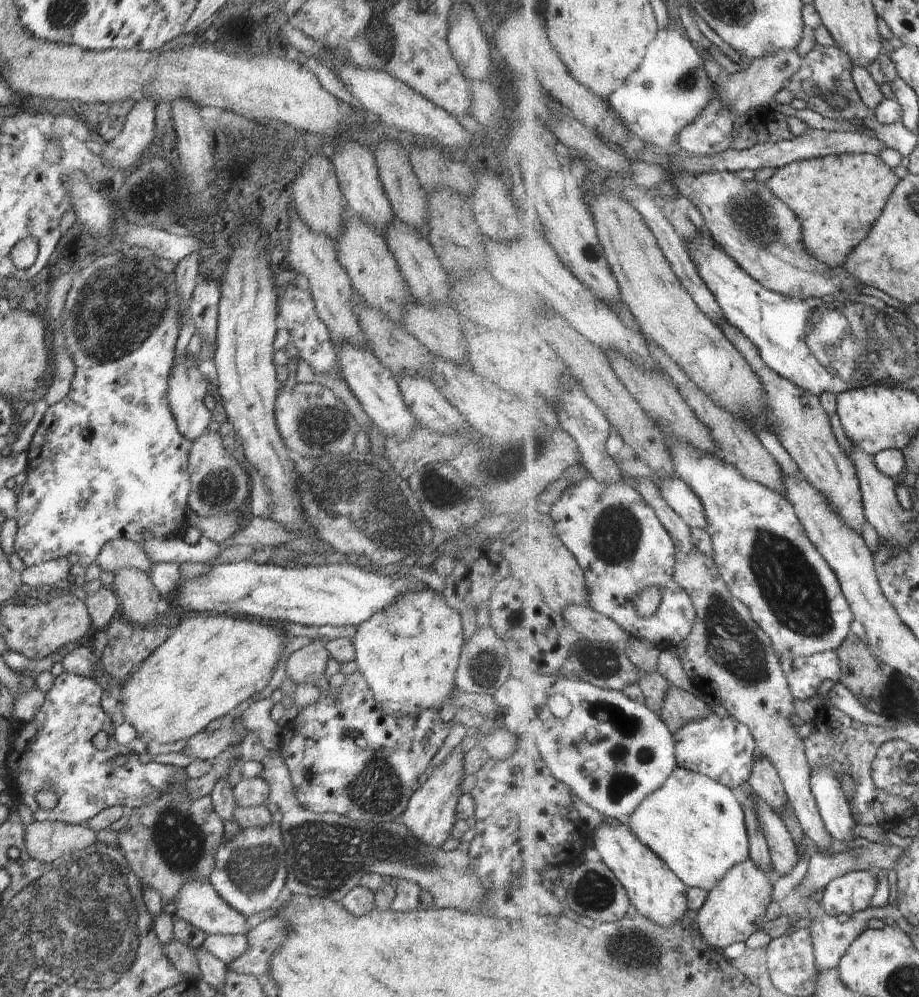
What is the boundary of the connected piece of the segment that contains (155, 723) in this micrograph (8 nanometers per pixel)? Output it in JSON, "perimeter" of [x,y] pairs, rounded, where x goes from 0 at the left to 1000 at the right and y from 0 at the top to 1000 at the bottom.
{"perimeter":[[[208,616],[207,618],[200,618],[197,621],[195,627],[184,633],[182,641],[172,650],[152,666],[152,668],[145,673],[134,685],[134,696],[128,699],[128,711],[135,718],[135,724],[143,726],[148,732],[149,740],[152,740],[156,744],[168,743],[174,746],[183,744],[194,744],[196,742],[207,740],[214,734],[221,733],[231,722],[235,720],[246,720],[247,716],[252,714],[260,706],[268,704],[268,702],[274,701],[274,698],[279,697],[279,694],[287,692],[292,688],[296,675],[299,673],[303,662],[307,660],[307,654],[309,654],[310,643],[313,640],[307,631],[298,630],[298,628],[292,628],[292,626],[285,626],[283,621],[273,621],[269,618],[261,617],[247,617],[247,616]]]}

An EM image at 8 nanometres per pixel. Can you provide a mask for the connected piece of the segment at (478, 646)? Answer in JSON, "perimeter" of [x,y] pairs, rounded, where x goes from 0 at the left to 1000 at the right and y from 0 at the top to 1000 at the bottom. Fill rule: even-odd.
{"perimeter":[[[535,628],[519,630],[514,640],[506,642],[501,656],[501,664],[495,678],[495,688],[505,694],[524,695],[540,698],[542,690],[548,688],[564,676],[552,657],[548,643],[540,638]]]}

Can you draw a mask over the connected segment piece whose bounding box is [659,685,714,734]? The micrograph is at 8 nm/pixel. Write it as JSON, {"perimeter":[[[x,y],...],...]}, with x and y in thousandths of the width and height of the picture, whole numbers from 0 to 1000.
{"perimeter":[[[731,687],[727,692],[723,710],[717,716],[720,722],[732,732],[732,736],[736,736],[746,726],[775,718],[777,714],[773,709],[771,703],[762,702],[753,694],[746,693],[740,688]]]}

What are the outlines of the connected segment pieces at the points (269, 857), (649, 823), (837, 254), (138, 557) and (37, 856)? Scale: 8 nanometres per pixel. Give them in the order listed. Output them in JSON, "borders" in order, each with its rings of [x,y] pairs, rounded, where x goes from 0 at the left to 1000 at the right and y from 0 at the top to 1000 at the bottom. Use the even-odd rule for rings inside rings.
{"borders":[[[[266,830],[249,845],[239,845],[233,859],[235,865],[226,885],[248,909],[270,920],[303,907],[312,880],[310,849],[304,830]]],[[[739,768],[724,788],[697,806],[684,827],[751,892],[777,893],[802,867],[817,861],[816,834],[803,794],[746,769]]],[[[923,153],[862,162],[843,173],[836,184],[840,193],[873,219],[877,245],[886,257],[905,269],[914,269],[946,240],[980,180],[958,155]]],[[[137,540],[112,546],[103,563],[110,572],[115,572],[115,574],[127,574],[133,570],[144,570],[144,572],[163,577],[164,562],[150,546],[146,546],[144,542],[137,542]]],[[[37,822],[27,827],[26,839],[30,857],[39,864],[48,866],[55,866],[106,845],[104,835],[94,827],[63,823]]]]}

